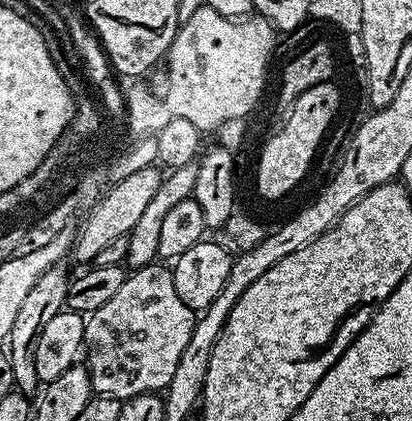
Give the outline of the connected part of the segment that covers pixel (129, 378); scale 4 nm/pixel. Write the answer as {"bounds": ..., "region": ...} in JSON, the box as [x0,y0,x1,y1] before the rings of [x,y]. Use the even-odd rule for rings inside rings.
{"bounds":[84,262,194,402],"region":[[[154,262],[130,271],[119,290],[103,306],[90,313],[85,321],[84,347],[87,356],[89,352],[87,367],[94,393],[122,402],[160,393],[171,382],[171,374],[175,374],[175,366],[191,338],[194,323],[194,309],[179,298],[175,291],[175,278],[164,263]]]}

